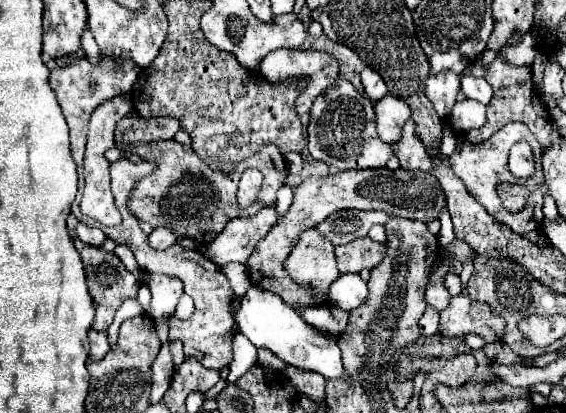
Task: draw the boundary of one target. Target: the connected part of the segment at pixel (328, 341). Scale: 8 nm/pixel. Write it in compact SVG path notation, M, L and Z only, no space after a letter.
M250 286L246 296L240 300L240 310L236 310L234 320L240 326L240 332L256 348L270 350L284 364L300 368L300 370L322 374L328 380L334 380L334 378L348 380L350 378L342 366L340 348L338 348L336 340L328 334L320 334L320 332L312 330L312 326L306 326L306 322L296 316L294 308L288 306L278 294L272 294L268 290L260 290L260 286Z

